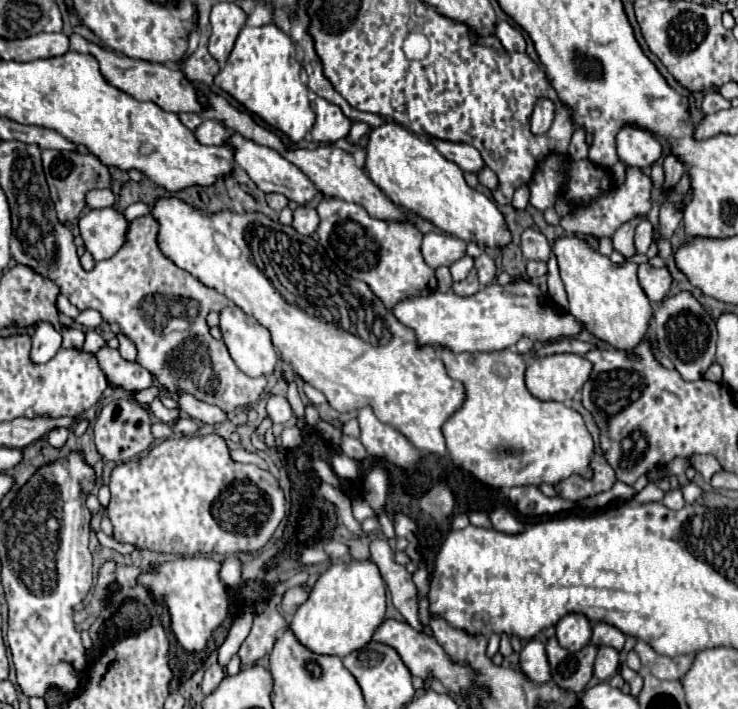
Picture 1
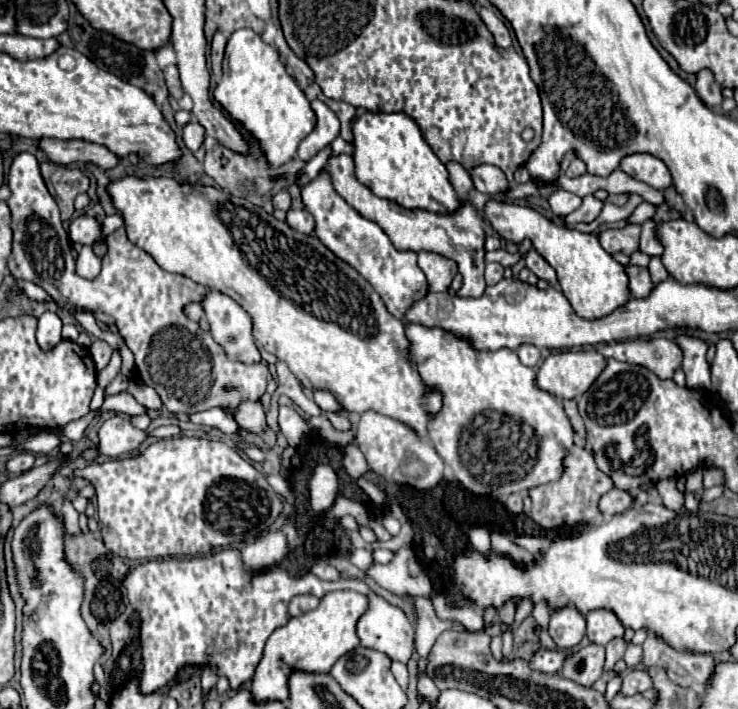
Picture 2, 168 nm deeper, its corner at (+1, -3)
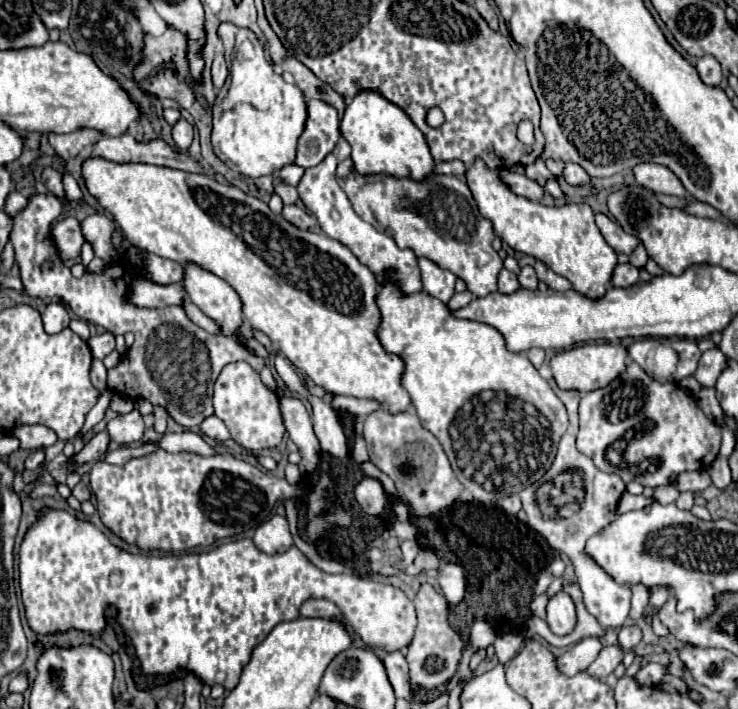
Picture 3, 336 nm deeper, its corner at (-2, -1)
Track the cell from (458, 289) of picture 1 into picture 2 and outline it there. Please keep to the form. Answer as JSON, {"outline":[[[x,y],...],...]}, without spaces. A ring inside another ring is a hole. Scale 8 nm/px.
{"outline":[[[337,155],[327,161],[327,169],[331,173],[331,181],[335,191],[365,219],[377,223],[391,239],[391,243],[399,251],[431,251],[439,253],[443,257],[449,257],[457,263],[459,273],[463,275],[463,287],[459,289],[459,297],[481,297],[485,291],[485,229],[483,229],[483,217],[479,211],[471,205],[471,201],[461,199],[461,207],[453,213],[437,215],[433,211],[425,209],[405,209],[399,207],[391,199],[377,197],[369,187],[357,181],[353,171],[353,157],[351,155]]]}

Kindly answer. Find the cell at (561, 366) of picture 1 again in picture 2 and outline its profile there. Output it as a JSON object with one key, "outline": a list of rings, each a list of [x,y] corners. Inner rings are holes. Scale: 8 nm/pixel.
{"outline":[[[563,351],[551,353],[537,371],[537,385],[561,399],[579,399],[605,369],[607,359],[599,351]]]}

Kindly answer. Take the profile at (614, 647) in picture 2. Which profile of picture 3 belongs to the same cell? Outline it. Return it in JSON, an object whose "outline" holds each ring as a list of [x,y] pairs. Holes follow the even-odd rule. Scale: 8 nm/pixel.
{"outline":[[[630,625],[630,627],[622,627],[618,633],[618,645],[622,647],[622,651],[630,651],[634,649],[642,639],[640,627],[638,625]]]}

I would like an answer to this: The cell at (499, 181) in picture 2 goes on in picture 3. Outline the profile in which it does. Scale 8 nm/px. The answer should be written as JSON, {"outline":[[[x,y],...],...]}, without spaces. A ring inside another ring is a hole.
{"outline":[[[500,169],[498,175],[510,187],[510,191],[516,195],[522,195],[522,197],[532,199],[532,201],[538,201],[544,195],[544,189],[536,181],[528,179],[526,175],[518,175],[518,173],[512,173],[508,169]]]}

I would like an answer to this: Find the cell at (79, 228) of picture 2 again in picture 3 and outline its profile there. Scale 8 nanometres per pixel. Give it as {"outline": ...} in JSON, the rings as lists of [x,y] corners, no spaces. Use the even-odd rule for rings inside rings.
{"outline":[[[66,217],[52,225],[52,237],[58,245],[58,251],[64,261],[76,259],[80,255],[80,247],[84,245],[84,235],[80,221],[74,217]]]}

